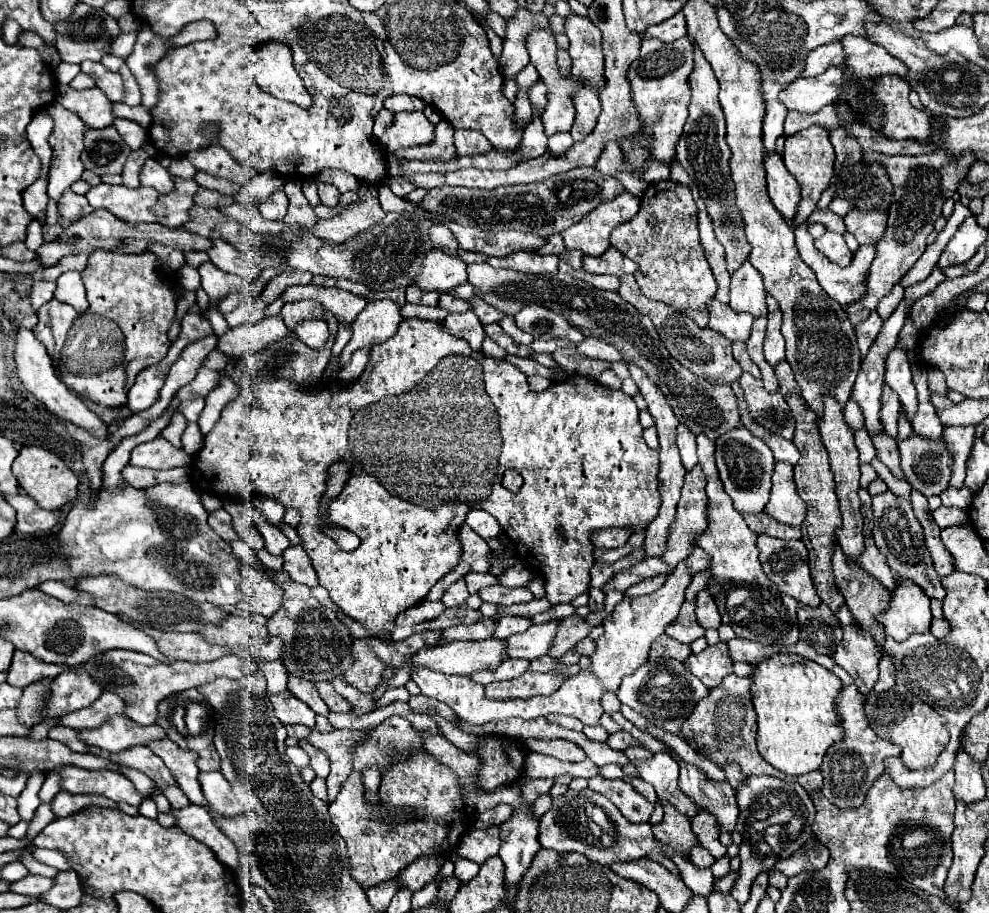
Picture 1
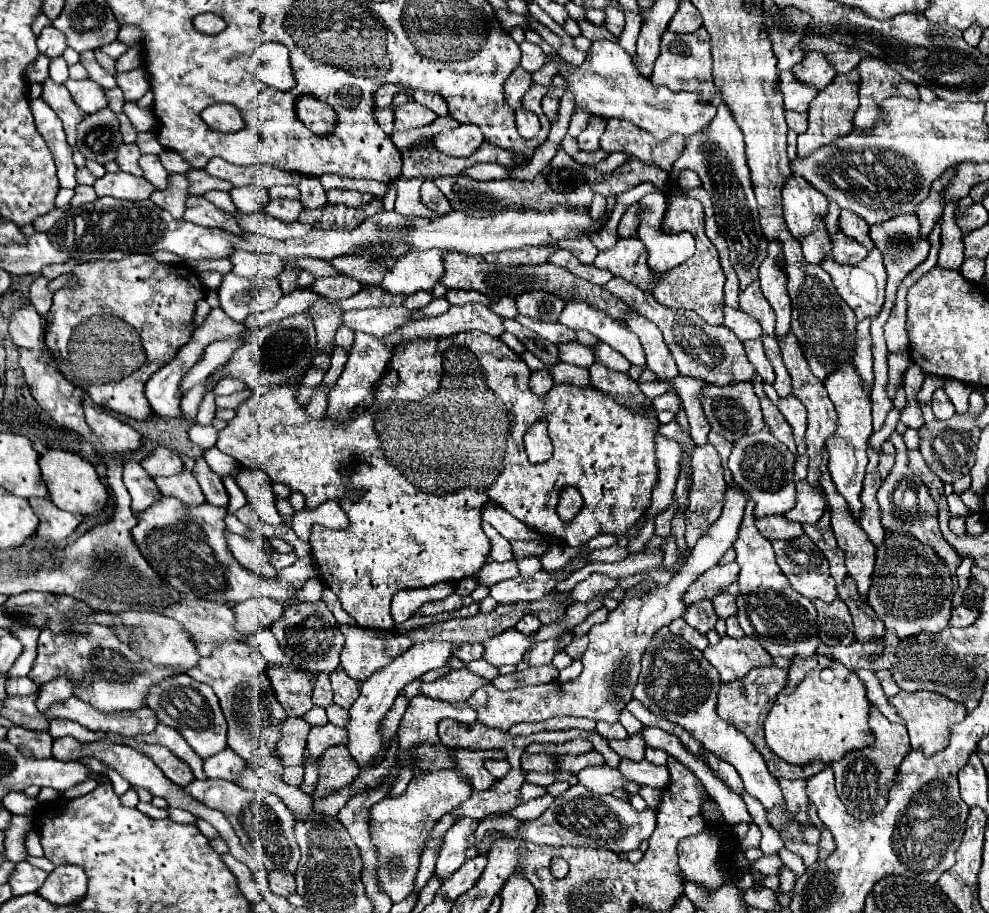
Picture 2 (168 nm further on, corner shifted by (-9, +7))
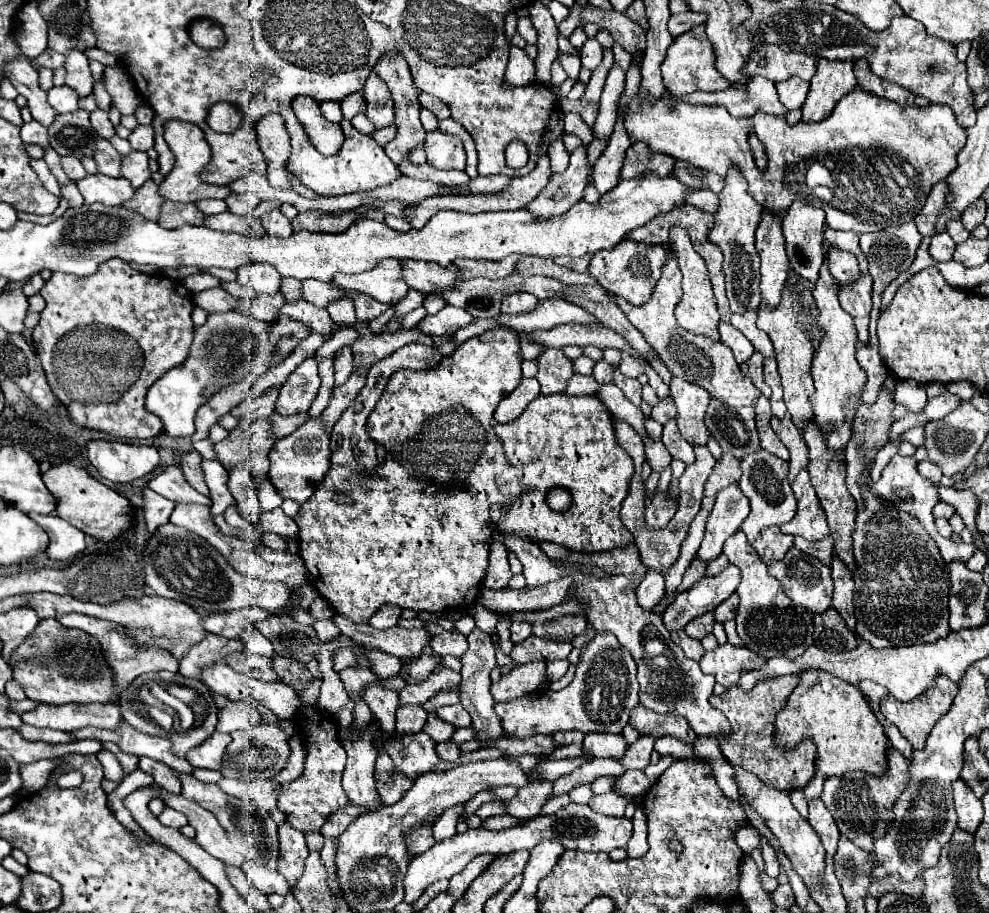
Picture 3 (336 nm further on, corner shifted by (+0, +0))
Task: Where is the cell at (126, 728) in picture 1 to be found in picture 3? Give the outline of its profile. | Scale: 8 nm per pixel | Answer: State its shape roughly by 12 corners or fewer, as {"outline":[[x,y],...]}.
{"outline":[[44,705],[22,715],[32,727],[66,733],[82,727],[116,731],[120,707]]}

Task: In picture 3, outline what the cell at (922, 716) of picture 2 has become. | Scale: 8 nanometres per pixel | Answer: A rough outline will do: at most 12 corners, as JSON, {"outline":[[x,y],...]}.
{"outline":[[958,685],[902,703],[890,695],[880,711],[914,749],[924,749],[934,723],[950,709]]}

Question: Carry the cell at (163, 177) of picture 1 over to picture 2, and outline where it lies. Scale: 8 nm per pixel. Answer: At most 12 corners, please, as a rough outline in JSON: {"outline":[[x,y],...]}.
{"outline":[[155,154],[139,160],[143,178],[157,190],[167,186],[169,172]]}

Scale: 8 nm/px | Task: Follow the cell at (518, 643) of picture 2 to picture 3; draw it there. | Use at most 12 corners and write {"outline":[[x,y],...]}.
{"outline":[[478,627],[462,655],[460,703],[480,741],[498,739],[490,671],[496,645]]}

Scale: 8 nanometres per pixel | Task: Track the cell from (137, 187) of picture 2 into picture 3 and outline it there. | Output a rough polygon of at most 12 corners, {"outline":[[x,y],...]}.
{"outline":[[106,175],[76,181],[84,203],[122,205],[132,199],[130,183]]}

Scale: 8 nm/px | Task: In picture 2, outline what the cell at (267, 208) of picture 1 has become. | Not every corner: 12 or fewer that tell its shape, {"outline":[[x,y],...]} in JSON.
{"outline":[[269,200],[265,212],[283,222],[295,222],[299,200]]}

